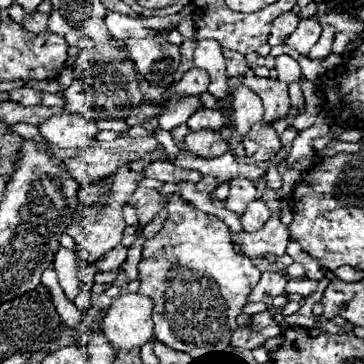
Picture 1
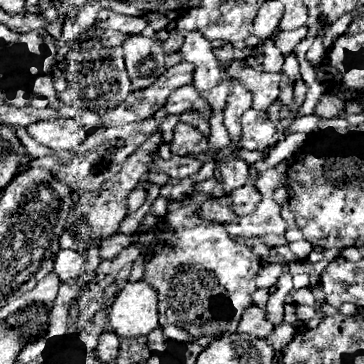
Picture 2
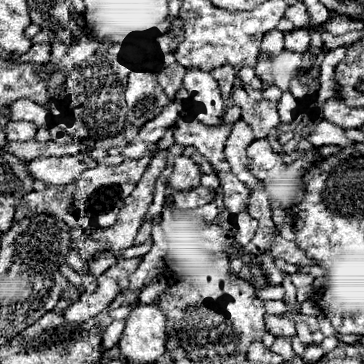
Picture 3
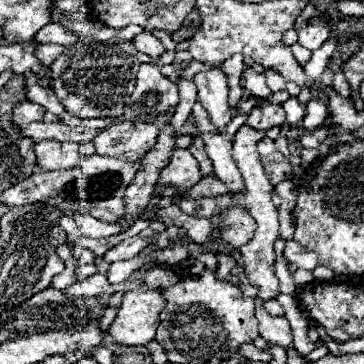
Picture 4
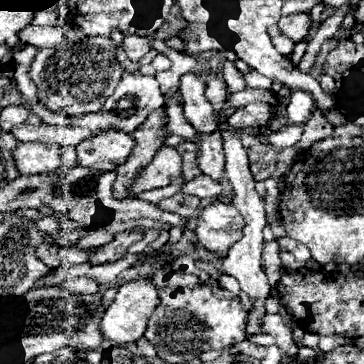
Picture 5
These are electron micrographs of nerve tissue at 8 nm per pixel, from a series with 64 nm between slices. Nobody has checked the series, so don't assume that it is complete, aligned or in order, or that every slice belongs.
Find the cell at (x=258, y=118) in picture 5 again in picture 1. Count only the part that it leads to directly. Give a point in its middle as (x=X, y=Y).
(x=274, y=93)

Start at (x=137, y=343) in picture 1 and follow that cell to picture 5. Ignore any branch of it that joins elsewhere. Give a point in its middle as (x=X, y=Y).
(x=126, y=322)

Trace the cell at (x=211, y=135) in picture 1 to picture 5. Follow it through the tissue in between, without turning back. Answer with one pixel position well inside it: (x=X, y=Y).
(x=167, y=167)

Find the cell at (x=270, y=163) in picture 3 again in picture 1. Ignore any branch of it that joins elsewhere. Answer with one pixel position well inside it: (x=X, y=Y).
(x=262, y=144)

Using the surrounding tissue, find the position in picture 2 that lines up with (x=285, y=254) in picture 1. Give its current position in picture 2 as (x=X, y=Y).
(x=282, y=237)

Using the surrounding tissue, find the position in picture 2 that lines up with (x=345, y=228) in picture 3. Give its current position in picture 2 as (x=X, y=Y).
(x=342, y=203)

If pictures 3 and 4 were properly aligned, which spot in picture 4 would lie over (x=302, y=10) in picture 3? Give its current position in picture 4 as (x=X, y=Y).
(x=315, y=10)

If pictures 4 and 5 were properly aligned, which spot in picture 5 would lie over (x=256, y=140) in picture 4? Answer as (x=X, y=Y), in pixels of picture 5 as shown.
(x=239, y=135)

